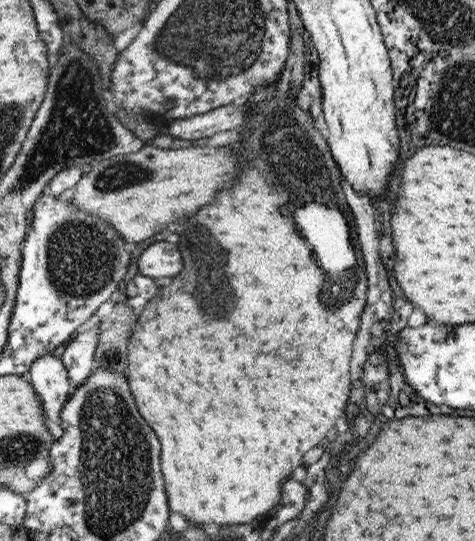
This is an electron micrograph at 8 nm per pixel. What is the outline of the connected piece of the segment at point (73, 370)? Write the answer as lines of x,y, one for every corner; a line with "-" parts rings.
99,321
88,331
77,334
67,345
65,353
59,357
65,365
71,387
77,389
89,379
94,366
98,362
95,351
98,346
100,332

